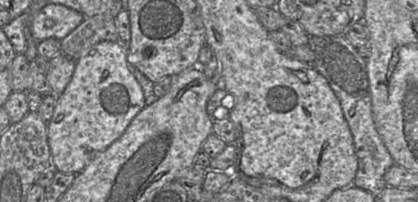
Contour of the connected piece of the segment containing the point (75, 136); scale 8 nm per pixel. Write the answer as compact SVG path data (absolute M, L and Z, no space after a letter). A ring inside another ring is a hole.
M102 41L77 61L65 90L57 97L47 124L47 139L52 167L63 173L78 174L100 152L125 132L135 116L146 106L140 83L127 61L124 43Z

